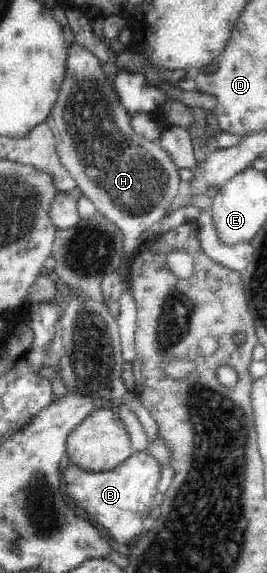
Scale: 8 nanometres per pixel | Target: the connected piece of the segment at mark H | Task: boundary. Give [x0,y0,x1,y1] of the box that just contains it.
[46,43,182,257]

